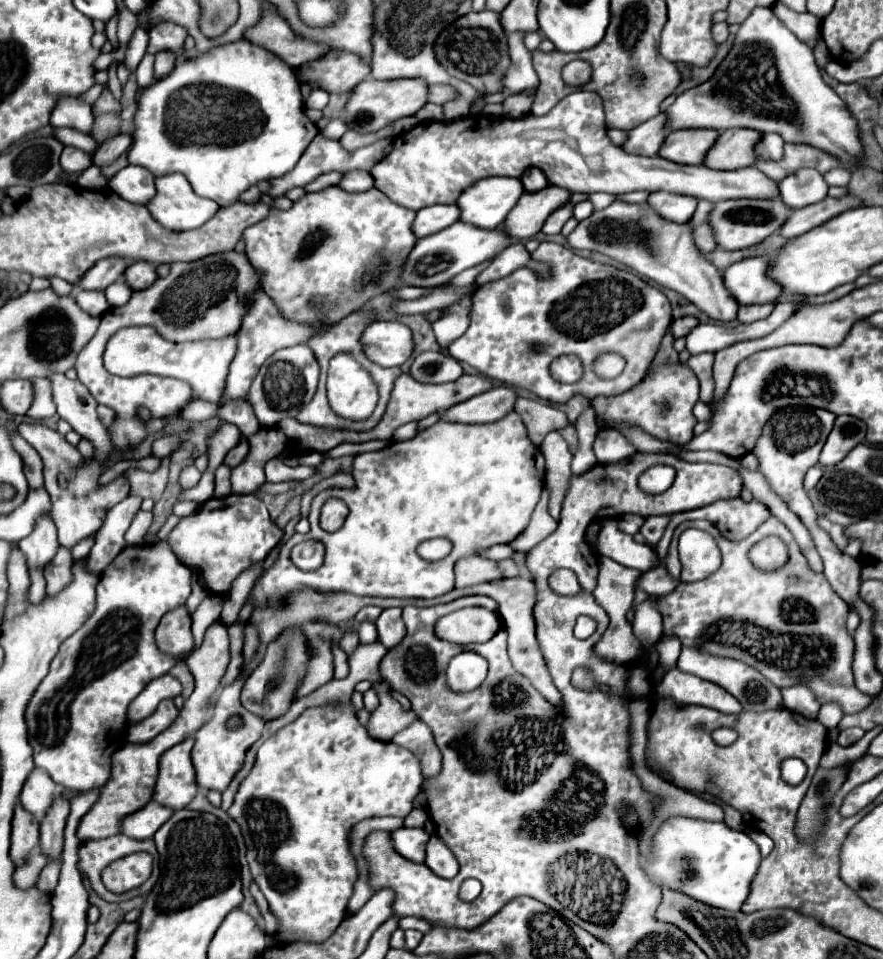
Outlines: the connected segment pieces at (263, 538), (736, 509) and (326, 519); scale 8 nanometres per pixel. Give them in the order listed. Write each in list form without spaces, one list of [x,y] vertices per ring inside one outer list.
[[[231,494],[227,498],[211,498],[201,510],[183,518],[169,534],[169,544],[177,558],[193,568],[203,586],[217,596],[227,596],[233,580],[253,566],[265,560],[265,556],[279,544],[283,530],[279,530],[267,512],[267,506],[255,494]]]
[[[731,498],[731,500],[719,500],[719,502],[713,502],[709,506],[703,506],[703,508],[697,508],[697,510],[689,510],[689,512],[679,512],[679,514],[673,514],[671,516],[671,522],[665,530],[665,536],[661,538],[661,542],[657,544],[657,556],[659,560],[665,560],[667,556],[667,548],[671,544],[671,536],[675,532],[675,528],[685,522],[685,520],[709,520],[711,524],[715,524],[719,528],[719,532],[723,534],[723,538],[727,540],[733,540],[733,542],[739,542],[743,538],[747,538],[749,534],[753,534],[767,518],[771,516],[771,512],[767,510],[767,506],[763,506],[759,500],[751,500],[751,502],[743,502],[741,498]]]
[[[329,498],[325,502],[325,506],[321,508],[321,528],[327,530],[327,532],[339,530],[343,526],[347,514],[349,514],[349,510],[347,510],[347,506],[341,500]]]

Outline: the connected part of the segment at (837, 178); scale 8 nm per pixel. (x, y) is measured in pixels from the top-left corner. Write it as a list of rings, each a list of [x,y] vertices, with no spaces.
[[[835,168],[835,170],[829,170],[825,174],[825,182],[829,186],[843,186],[843,188],[847,188],[849,180],[851,180],[851,170],[845,170],[845,168]]]

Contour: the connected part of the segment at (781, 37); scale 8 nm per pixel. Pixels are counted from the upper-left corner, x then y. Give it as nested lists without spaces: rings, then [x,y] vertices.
[[[755,8],[749,18],[741,24],[735,46],[729,56],[721,62],[715,76],[695,88],[689,88],[677,96],[677,100],[667,110],[671,130],[681,128],[753,128],[759,132],[781,132],[785,142],[803,142],[815,148],[821,148],[843,162],[855,162],[863,154],[863,146],[859,140],[857,122],[843,104],[843,100],[831,90],[815,64],[813,50],[801,42],[775,14],[771,8]]]

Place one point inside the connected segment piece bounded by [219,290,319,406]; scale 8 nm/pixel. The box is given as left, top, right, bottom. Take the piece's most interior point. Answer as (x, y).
(263, 331)

